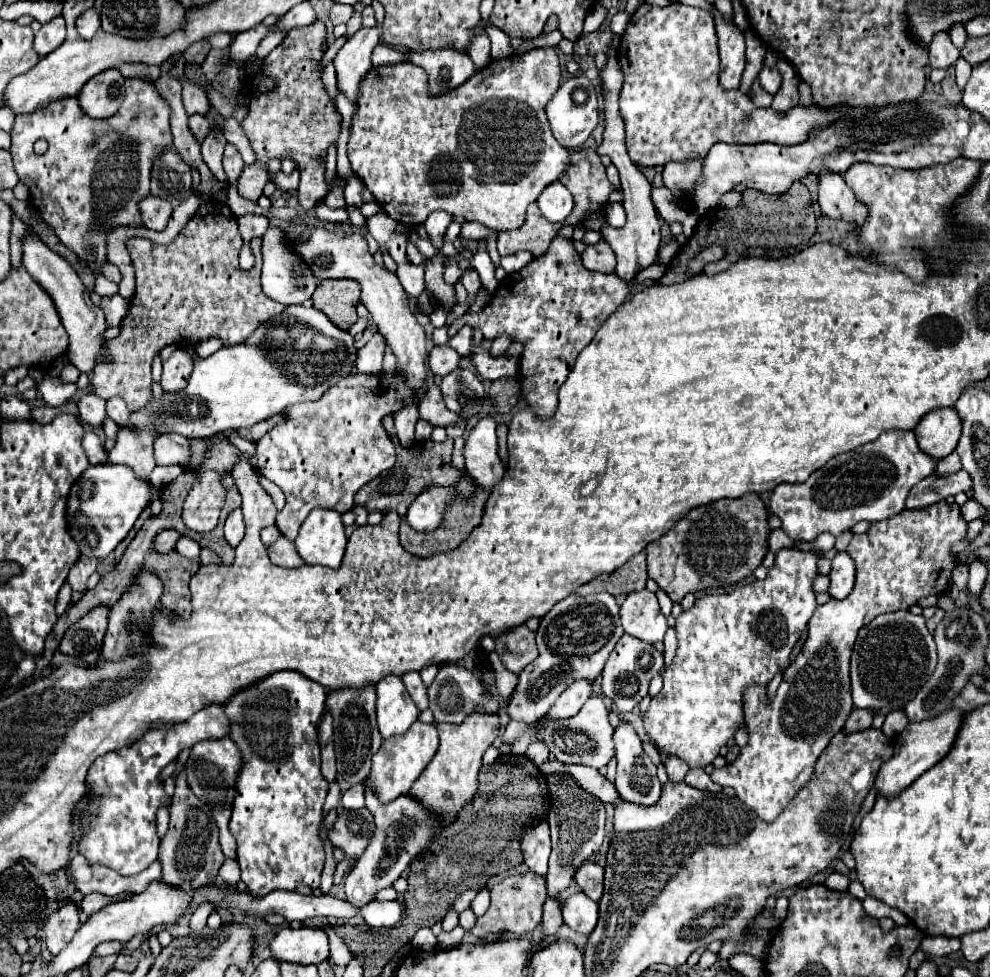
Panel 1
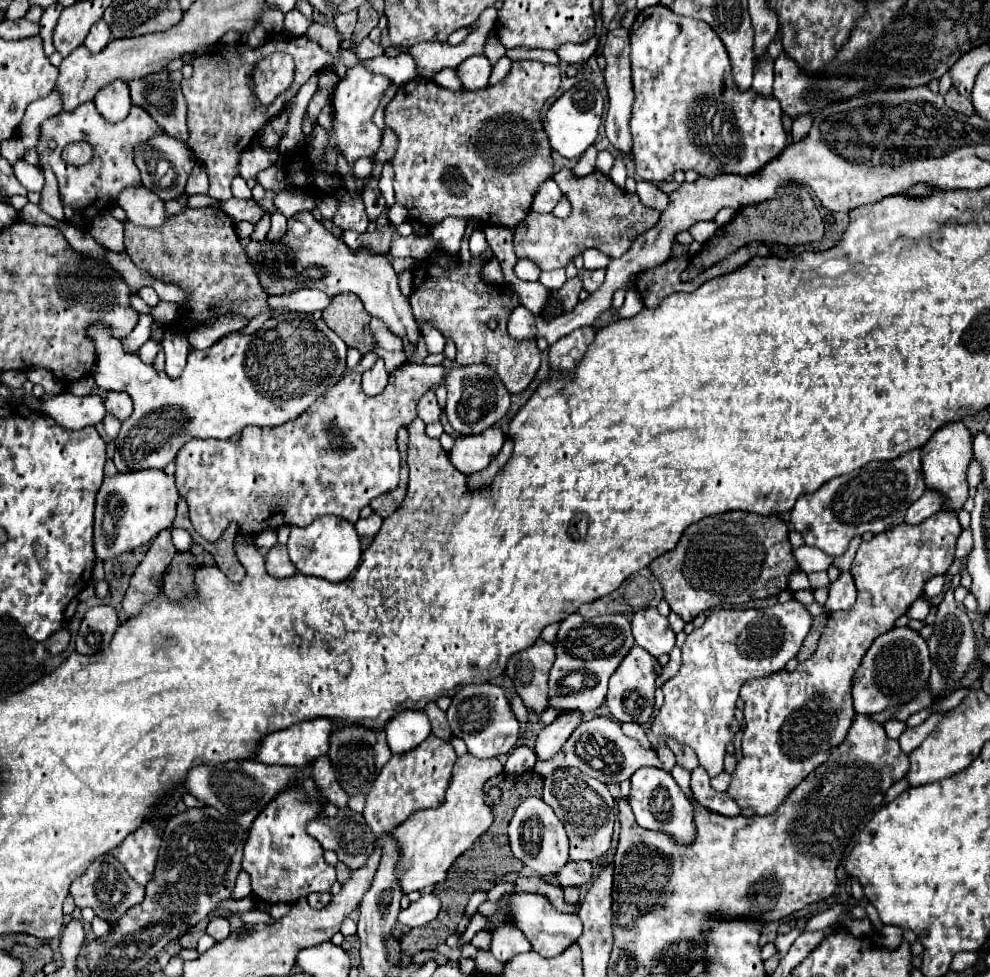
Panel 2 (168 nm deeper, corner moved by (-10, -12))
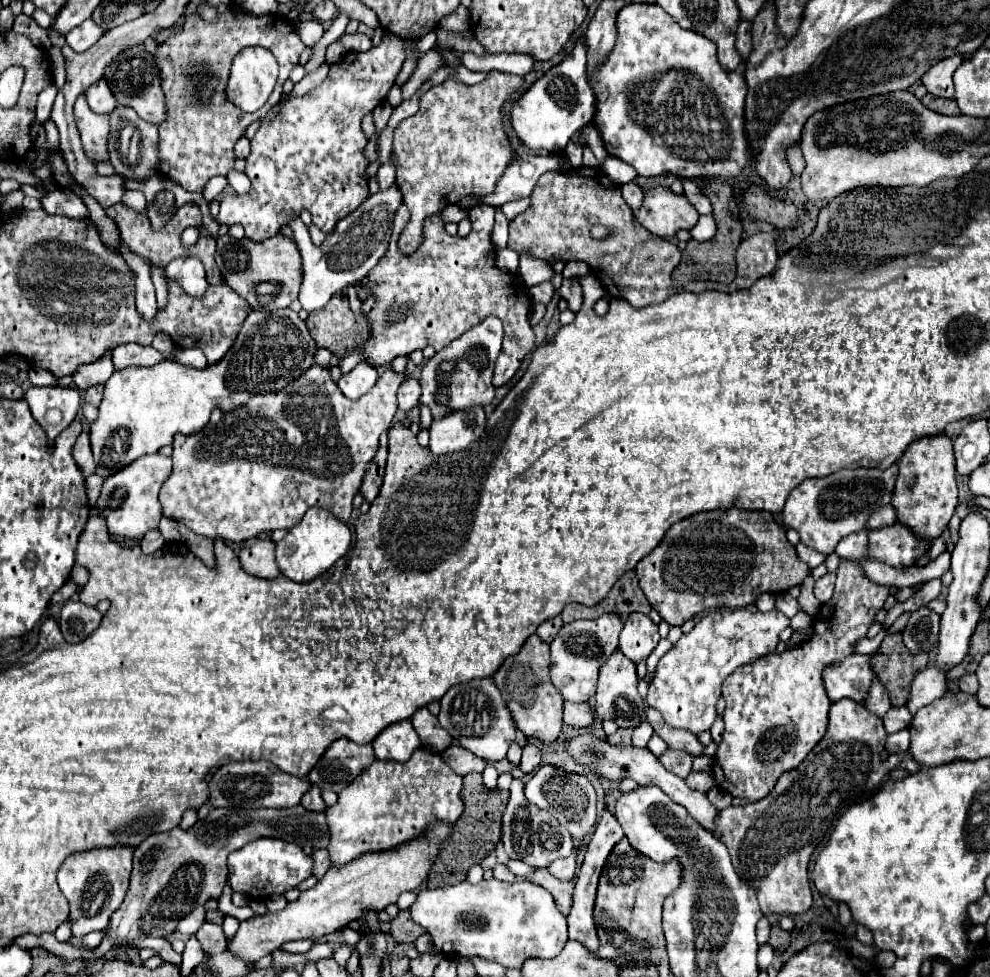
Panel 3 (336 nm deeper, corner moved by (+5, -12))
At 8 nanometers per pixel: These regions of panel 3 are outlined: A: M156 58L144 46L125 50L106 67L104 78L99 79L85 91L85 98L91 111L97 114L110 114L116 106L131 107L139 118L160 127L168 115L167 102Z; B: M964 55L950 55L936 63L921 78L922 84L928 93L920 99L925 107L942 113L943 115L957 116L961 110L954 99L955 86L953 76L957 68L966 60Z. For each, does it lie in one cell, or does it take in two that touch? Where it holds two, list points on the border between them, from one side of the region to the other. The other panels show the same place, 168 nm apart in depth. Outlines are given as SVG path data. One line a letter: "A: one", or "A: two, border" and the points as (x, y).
A: two, border (104, 77), (111, 91), (118, 104)
B: two, border (928, 92), (936, 96), (953, 98)

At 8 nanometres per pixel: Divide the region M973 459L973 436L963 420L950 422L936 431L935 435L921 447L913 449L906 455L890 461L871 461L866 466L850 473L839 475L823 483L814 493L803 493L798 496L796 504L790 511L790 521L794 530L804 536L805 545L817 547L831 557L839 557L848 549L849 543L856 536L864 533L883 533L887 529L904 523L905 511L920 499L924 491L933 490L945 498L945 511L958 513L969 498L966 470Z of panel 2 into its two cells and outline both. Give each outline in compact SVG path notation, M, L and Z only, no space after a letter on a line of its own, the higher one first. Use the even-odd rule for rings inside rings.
M963 420L950 422L936 431L921 447L921 465L927 490L937 491L945 498L945 511L958 513L969 498L966 470L973 459L973 436Z
M913 449L913 451L899 456L897 459L871 461L860 469L830 479L814 493L803 493L798 496L796 504L790 511L790 521L794 530L804 536L805 545L817 547L831 557L839 557L848 549L849 543L856 536L862 536L868 532L877 535L904 523L905 511L912 503L920 499L924 491L927 491L927 488L922 473L921 451L920 449Z

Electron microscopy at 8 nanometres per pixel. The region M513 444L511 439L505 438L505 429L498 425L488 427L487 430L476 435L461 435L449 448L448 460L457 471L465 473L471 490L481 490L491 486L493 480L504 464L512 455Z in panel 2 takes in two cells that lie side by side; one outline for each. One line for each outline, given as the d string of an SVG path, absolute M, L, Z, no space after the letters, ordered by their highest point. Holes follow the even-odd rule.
M498 425L476 435L461 435L449 448L448 460L466 476L488 467L505 441L505 429Z
M505 438L504 443L502 444L502 448L500 448L500 452L492 462L488 464L483 470L478 471L476 474L472 474L467 476L467 483L471 490L481 490L487 486L491 486L493 480L499 471L502 470L504 464L510 459L512 455L513 444L511 439Z

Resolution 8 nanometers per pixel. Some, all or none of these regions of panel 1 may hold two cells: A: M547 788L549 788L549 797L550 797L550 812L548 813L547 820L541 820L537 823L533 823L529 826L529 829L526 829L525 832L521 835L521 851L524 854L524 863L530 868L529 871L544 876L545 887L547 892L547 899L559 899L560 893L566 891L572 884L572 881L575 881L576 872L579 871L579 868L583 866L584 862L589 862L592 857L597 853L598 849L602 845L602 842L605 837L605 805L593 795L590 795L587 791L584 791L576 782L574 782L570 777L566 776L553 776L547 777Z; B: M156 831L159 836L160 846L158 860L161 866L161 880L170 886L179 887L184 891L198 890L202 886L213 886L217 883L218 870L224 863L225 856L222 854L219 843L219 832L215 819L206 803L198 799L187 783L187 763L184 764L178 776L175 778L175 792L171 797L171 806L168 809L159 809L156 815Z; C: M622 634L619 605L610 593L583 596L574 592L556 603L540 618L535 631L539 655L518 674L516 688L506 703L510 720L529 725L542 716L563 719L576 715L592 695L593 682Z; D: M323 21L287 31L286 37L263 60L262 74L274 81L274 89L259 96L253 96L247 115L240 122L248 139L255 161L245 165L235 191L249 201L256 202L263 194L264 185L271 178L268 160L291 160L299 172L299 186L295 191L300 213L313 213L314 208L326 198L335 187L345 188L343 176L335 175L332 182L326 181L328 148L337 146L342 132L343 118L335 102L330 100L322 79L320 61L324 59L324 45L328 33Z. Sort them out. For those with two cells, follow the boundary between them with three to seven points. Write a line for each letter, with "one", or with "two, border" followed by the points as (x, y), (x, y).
A: two, border (547, 820), (550, 832), (550, 854), (544, 876)
B: two, border (169, 810), (168, 828), (161, 839)
C: two, border (592, 682), (586, 678), (574, 680), (553, 702), (546, 712), (547, 715)
D: one

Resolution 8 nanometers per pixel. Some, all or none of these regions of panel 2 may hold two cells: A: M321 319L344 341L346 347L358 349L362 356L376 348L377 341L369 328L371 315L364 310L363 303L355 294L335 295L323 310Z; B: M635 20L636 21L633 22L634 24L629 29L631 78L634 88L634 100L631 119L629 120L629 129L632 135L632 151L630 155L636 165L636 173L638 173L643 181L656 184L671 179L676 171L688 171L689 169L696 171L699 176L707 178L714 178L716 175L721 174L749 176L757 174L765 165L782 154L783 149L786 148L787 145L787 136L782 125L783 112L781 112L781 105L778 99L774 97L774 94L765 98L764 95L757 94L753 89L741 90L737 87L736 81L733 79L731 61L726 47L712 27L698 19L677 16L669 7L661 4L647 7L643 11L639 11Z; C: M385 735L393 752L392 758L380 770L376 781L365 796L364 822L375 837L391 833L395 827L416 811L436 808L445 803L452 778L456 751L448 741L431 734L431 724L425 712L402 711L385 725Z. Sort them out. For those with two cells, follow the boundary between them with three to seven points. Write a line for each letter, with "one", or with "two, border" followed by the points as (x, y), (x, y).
A: one
B: one
C: two, border (430, 733), (418, 746), (406, 752), (393, 754)

